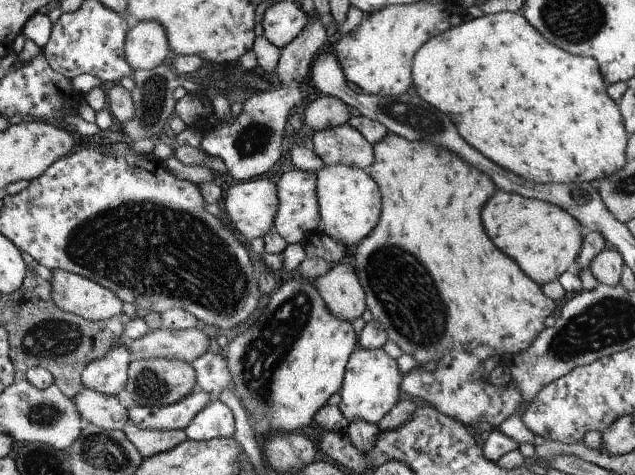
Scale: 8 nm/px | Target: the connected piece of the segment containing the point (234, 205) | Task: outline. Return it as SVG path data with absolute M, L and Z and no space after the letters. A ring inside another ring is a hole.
M266 176L234 182L225 189L222 201L233 228L248 240L258 236L263 237L273 228L276 212L278 212L278 188L276 183L271 182Z

